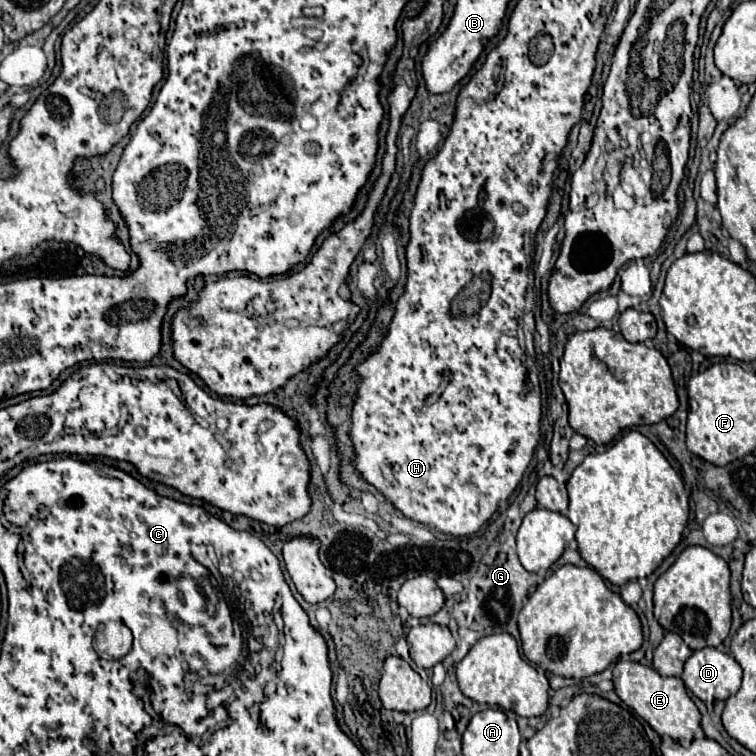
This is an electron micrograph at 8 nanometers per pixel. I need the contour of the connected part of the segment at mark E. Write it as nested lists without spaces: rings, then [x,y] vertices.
[[[620,660],[614,666],[614,690],[626,706],[642,716],[660,736],[670,736],[682,746],[690,746],[696,730],[700,728],[700,710],[688,696],[680,678],[664,678],[656,670],[630,660]]]

